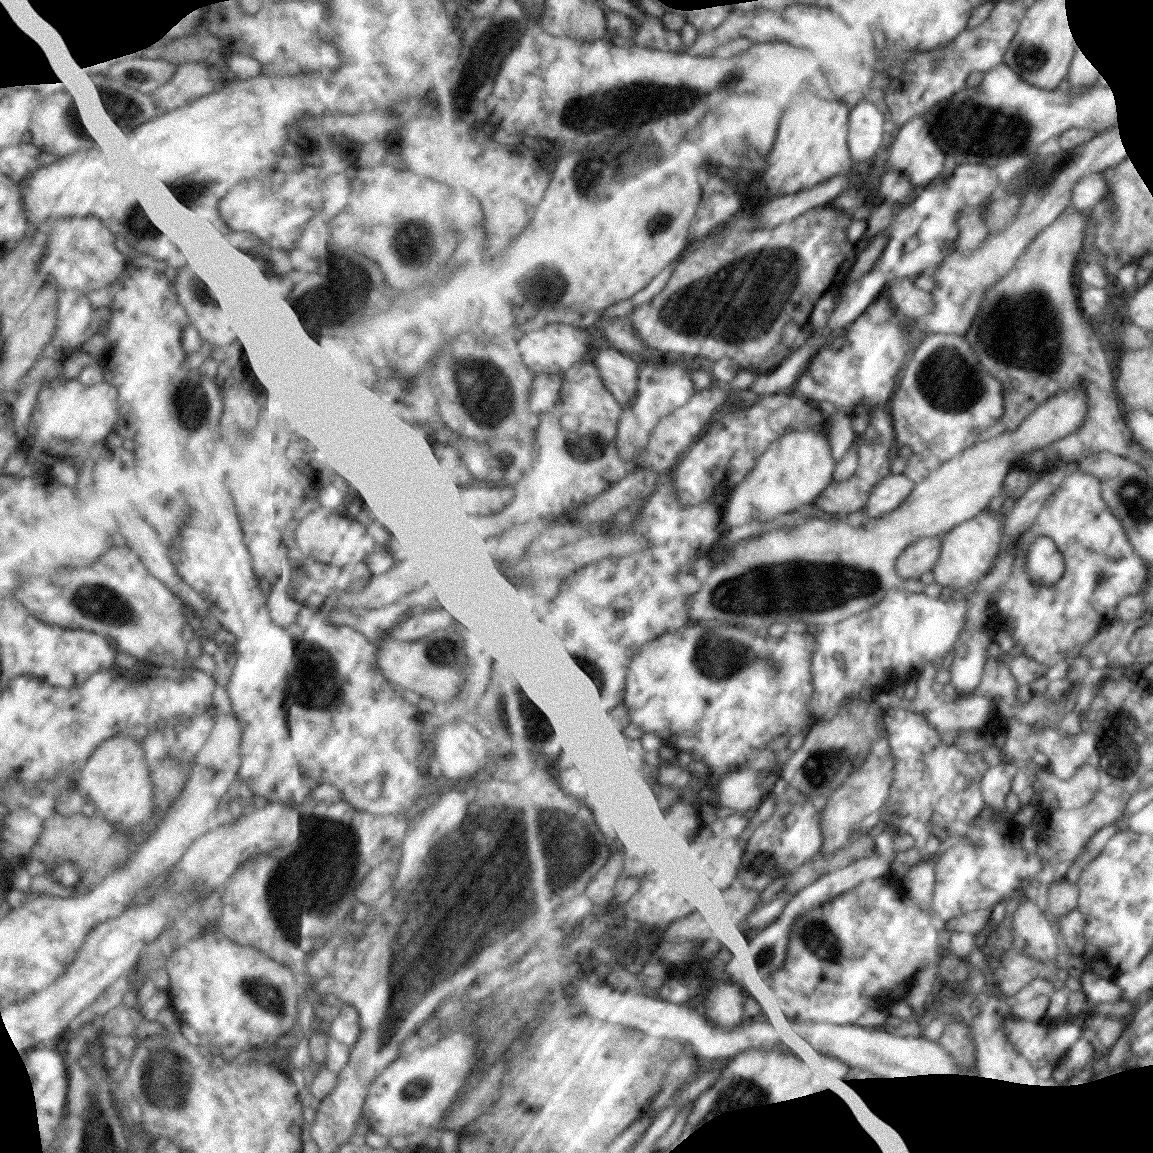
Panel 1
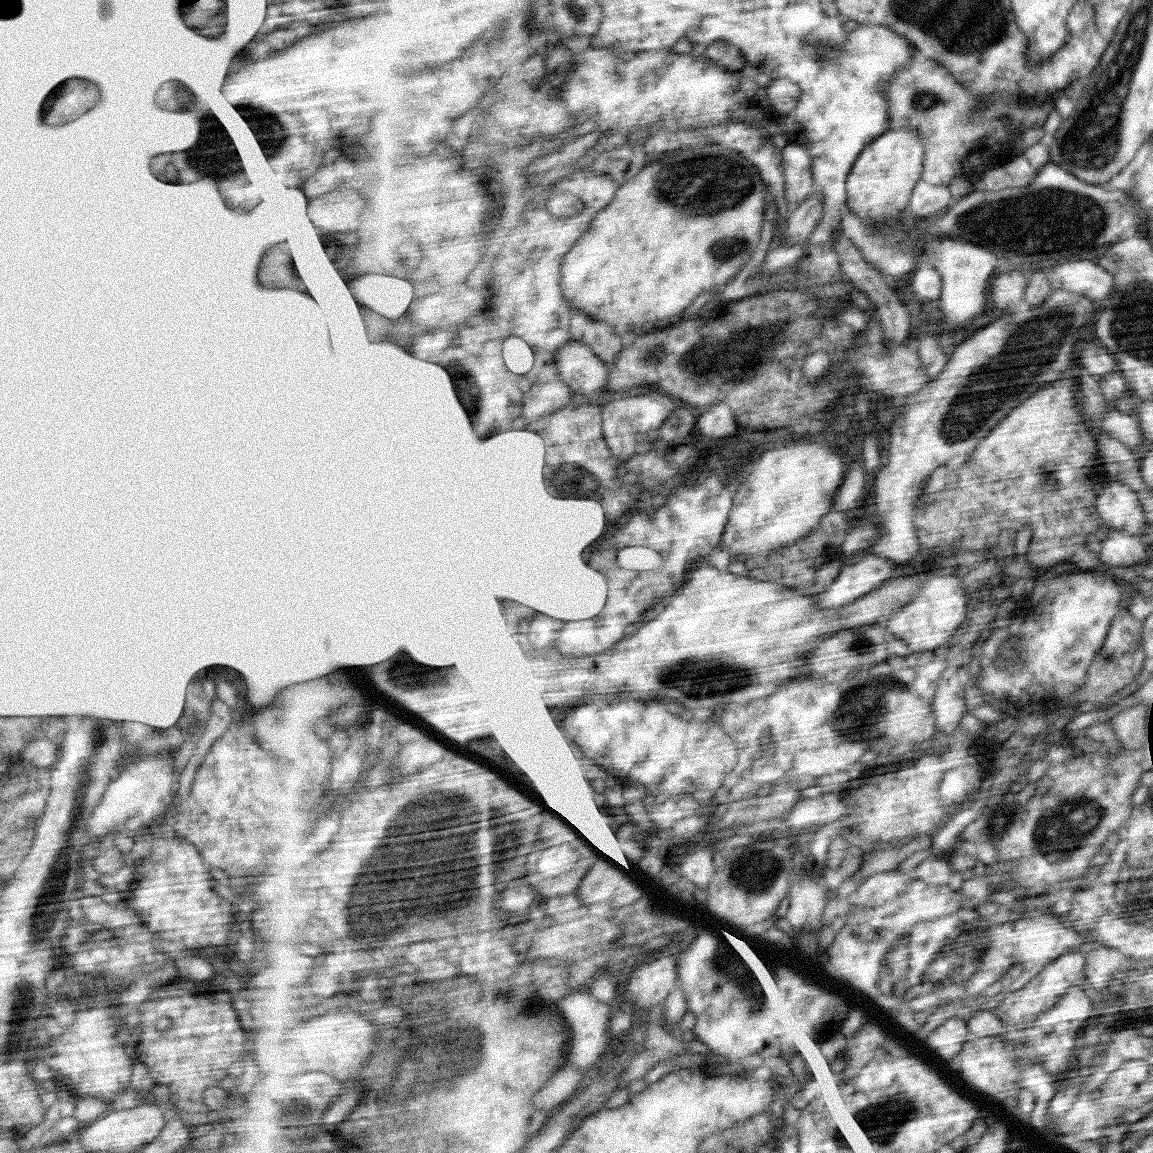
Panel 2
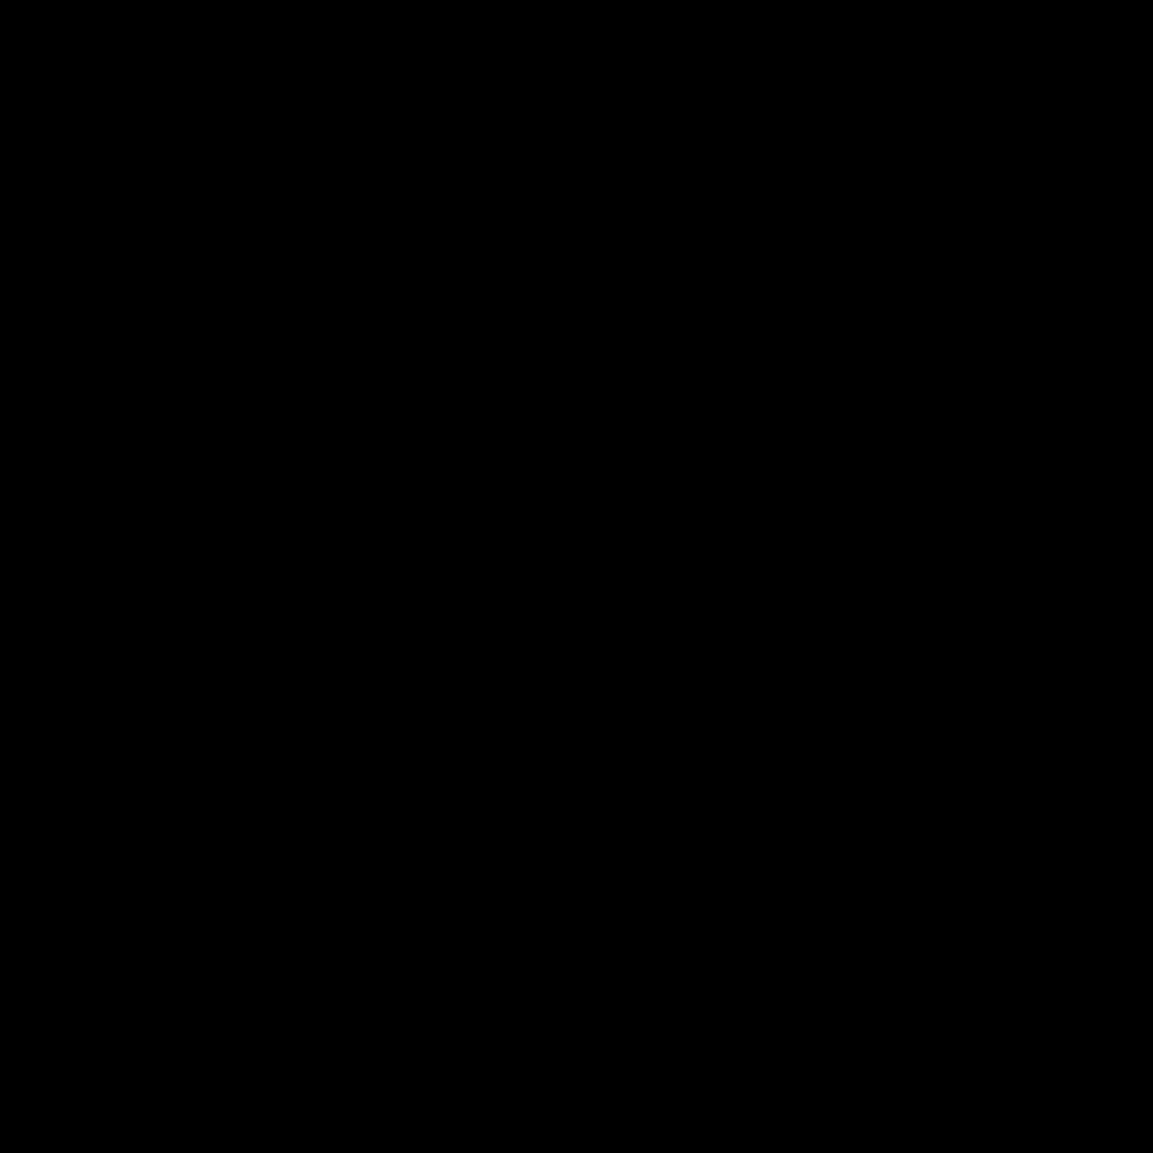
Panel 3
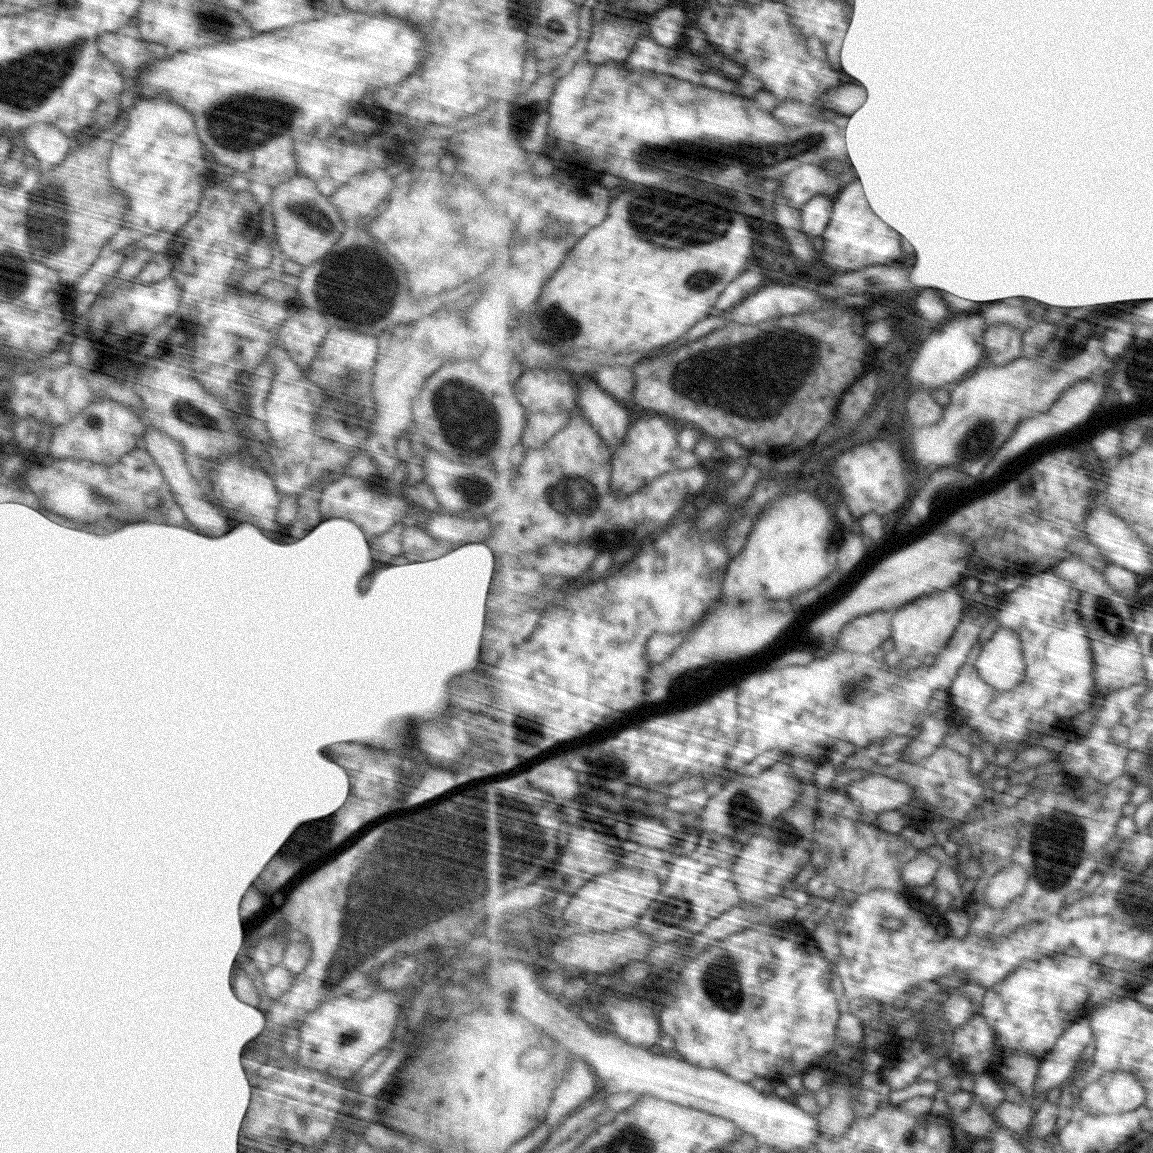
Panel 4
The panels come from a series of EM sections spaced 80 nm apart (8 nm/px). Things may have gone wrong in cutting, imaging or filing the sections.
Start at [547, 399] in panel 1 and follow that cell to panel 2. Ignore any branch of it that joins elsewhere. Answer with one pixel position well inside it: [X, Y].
[541, 400]

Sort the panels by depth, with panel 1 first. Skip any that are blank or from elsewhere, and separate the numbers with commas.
1, 4, 2

